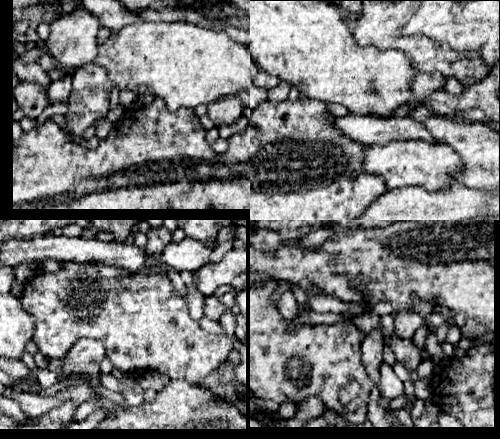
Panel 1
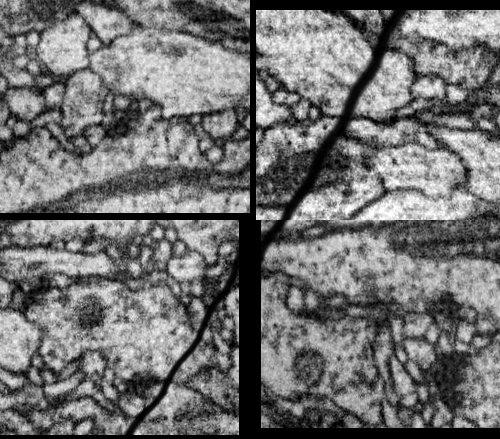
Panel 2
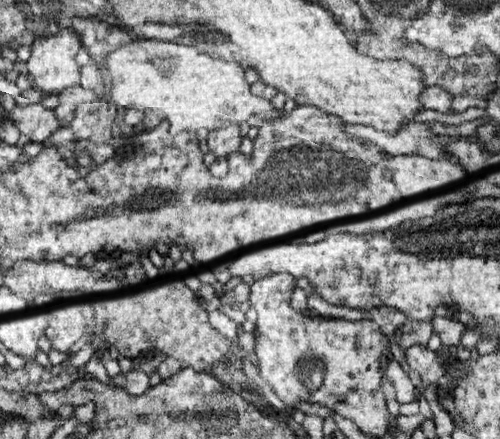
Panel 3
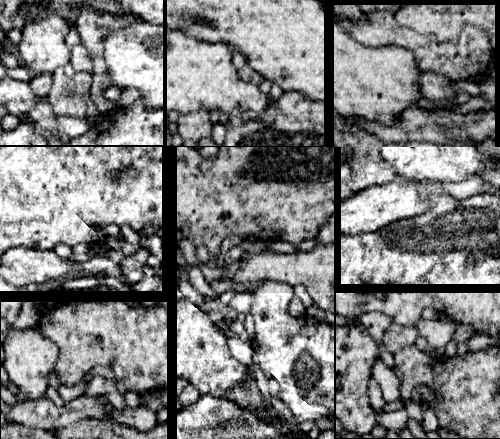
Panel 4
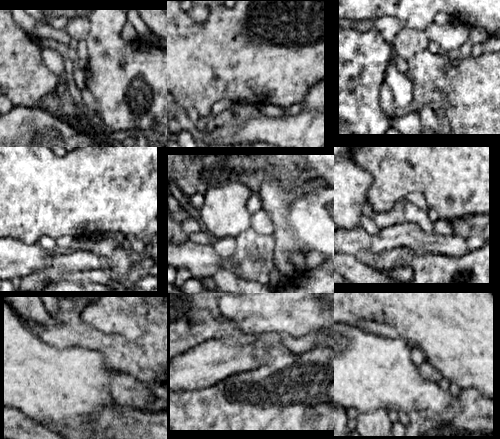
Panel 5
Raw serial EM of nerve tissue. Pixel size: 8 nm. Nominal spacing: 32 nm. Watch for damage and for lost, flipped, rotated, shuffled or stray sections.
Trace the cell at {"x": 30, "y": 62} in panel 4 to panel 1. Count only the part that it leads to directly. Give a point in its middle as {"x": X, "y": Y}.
{"x": 74, "y": 40}

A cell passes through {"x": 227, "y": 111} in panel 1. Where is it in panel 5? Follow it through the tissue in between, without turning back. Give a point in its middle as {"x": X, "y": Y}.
{"x": 377, "y": 427}

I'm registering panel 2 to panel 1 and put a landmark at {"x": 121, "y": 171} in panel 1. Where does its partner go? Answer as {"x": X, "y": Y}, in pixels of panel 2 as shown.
{"x": 114, "y": 179}

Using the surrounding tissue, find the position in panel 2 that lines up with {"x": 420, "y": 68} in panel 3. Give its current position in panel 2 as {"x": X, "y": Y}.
{"x": 418, "y": 58}

